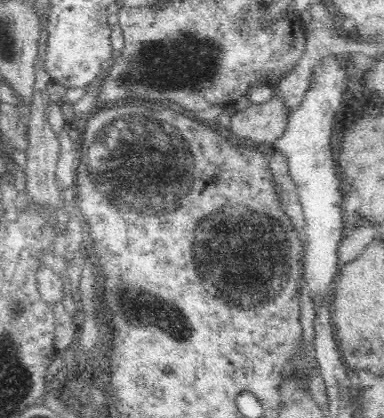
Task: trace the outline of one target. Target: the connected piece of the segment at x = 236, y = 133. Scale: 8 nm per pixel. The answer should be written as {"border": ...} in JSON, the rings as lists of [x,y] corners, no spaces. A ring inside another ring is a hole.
{"border":[[[276,94],[267,102],[251,103],[243,111],[232,115],[225,130],[232,141],[272,145],[284,134],[288,118],[283,98]]]}

